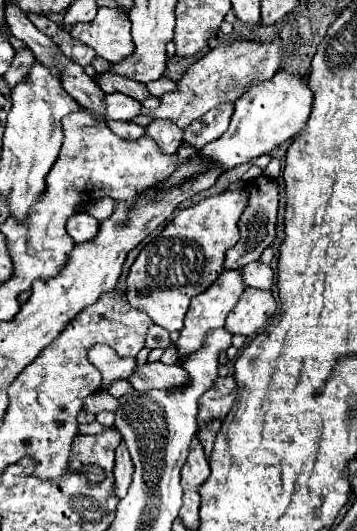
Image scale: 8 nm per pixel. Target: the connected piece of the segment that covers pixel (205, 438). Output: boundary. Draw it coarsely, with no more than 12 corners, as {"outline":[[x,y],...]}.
{"outline":[[221,419],[207,421],[199,429],[197,439],[207,459],[211,457],[213,441],[221,429]]}

